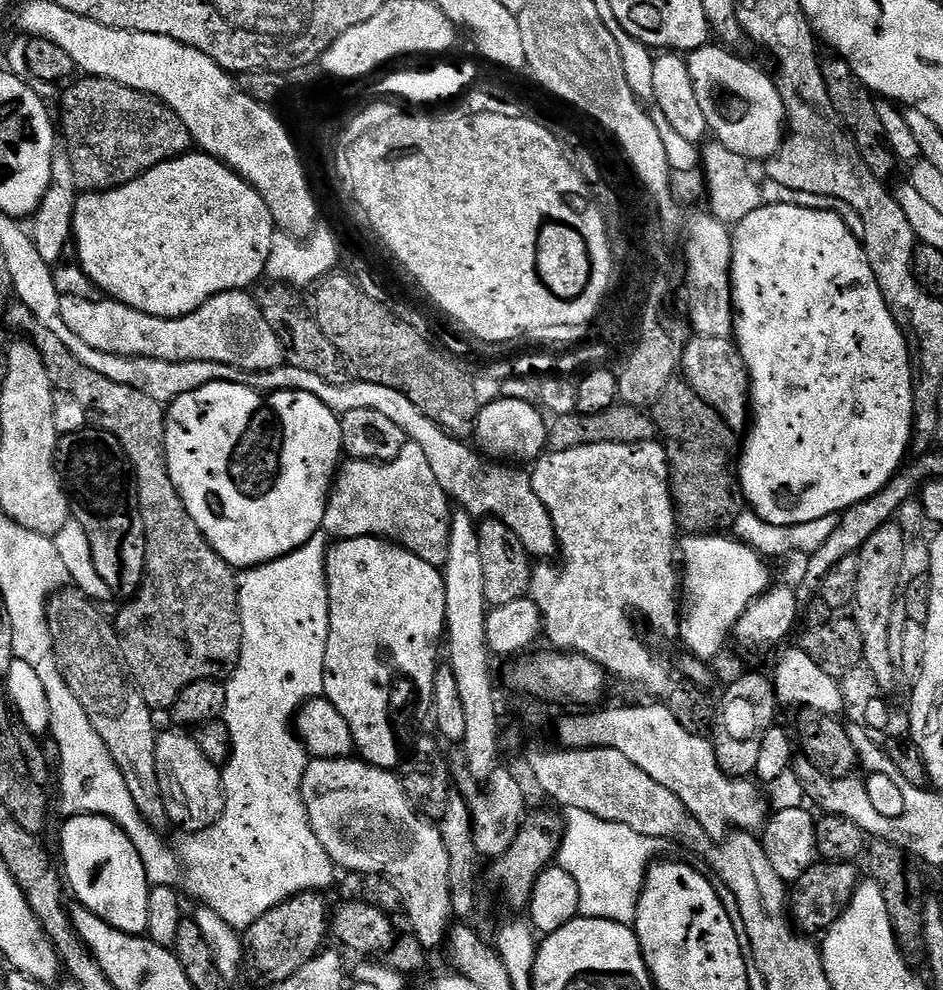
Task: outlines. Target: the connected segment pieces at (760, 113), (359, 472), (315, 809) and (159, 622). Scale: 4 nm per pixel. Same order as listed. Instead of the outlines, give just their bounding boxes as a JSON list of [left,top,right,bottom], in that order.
[[687,42,786,162],[323,442,451,569],[300,758,454,950],[6,302,242,710]]

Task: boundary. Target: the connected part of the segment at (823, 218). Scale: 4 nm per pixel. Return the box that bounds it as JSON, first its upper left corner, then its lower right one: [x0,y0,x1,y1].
[731,204,914,528]

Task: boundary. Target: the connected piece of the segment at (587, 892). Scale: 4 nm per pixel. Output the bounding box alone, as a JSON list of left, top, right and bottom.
[558,809,670,925]

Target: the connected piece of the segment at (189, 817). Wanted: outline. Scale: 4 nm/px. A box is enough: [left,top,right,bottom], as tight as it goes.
[156,730,224,833]

